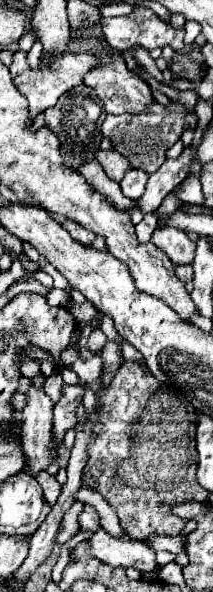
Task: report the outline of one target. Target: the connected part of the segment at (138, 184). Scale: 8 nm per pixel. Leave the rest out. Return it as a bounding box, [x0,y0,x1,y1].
[119,169,147,199]

